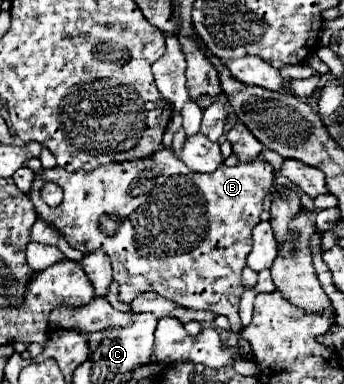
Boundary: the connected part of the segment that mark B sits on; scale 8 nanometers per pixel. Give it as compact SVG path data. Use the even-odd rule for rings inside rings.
M164 148L148 158L104 164L92 172L66 172L58 166L50 170L44 168L34 176L28 198L32 200L38 218L56 228L72 248L82 252L104 250L108 254L114 268L114 280L118 282L118 298L122 302L132 302L144 292L156 292L190 310L224 314L230 320L232 332L240 332L238 302L244 290L240 274L246 266L246 256L252 250L252 228L260 222L264 198L272 190L274 168L262 160L240 162L236 166L220 164L212 174L198 174L188 170L170 148ZM46 180L56 182L64 190L64 200L56 208L50 208L40 198L40 188Z

